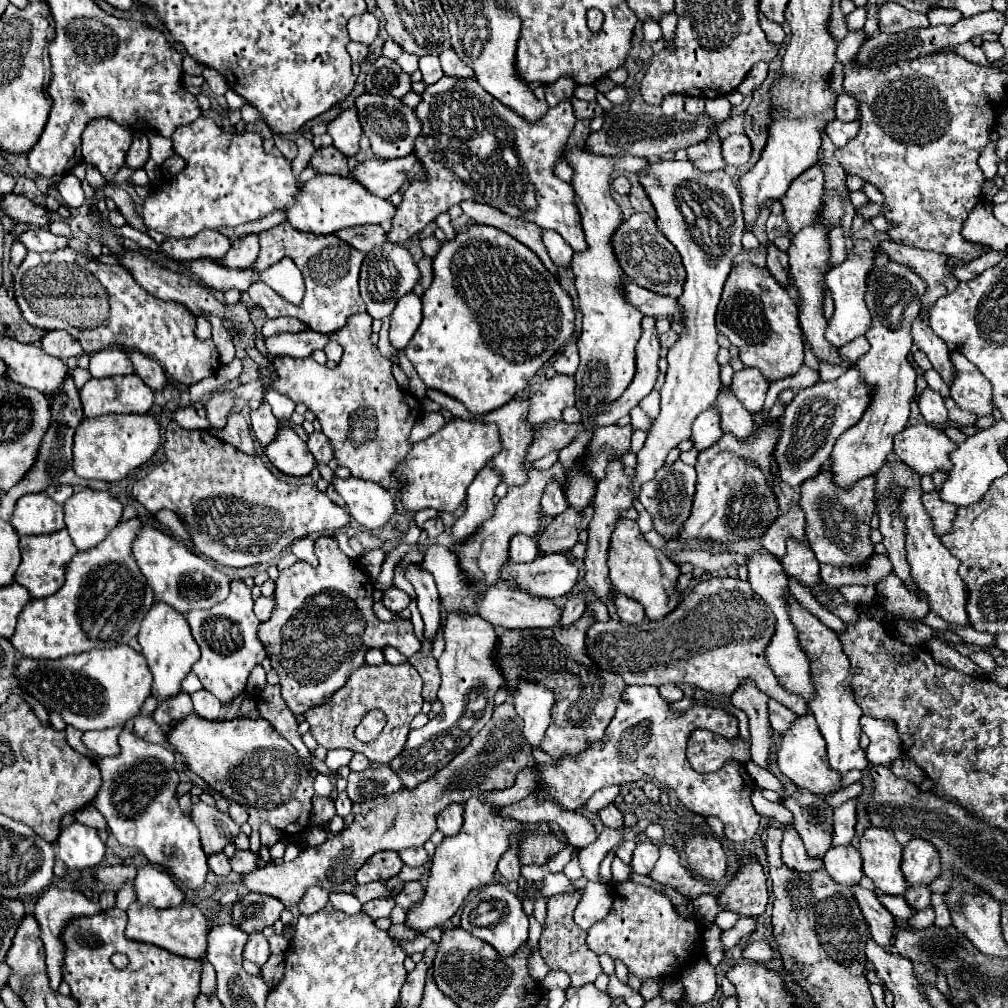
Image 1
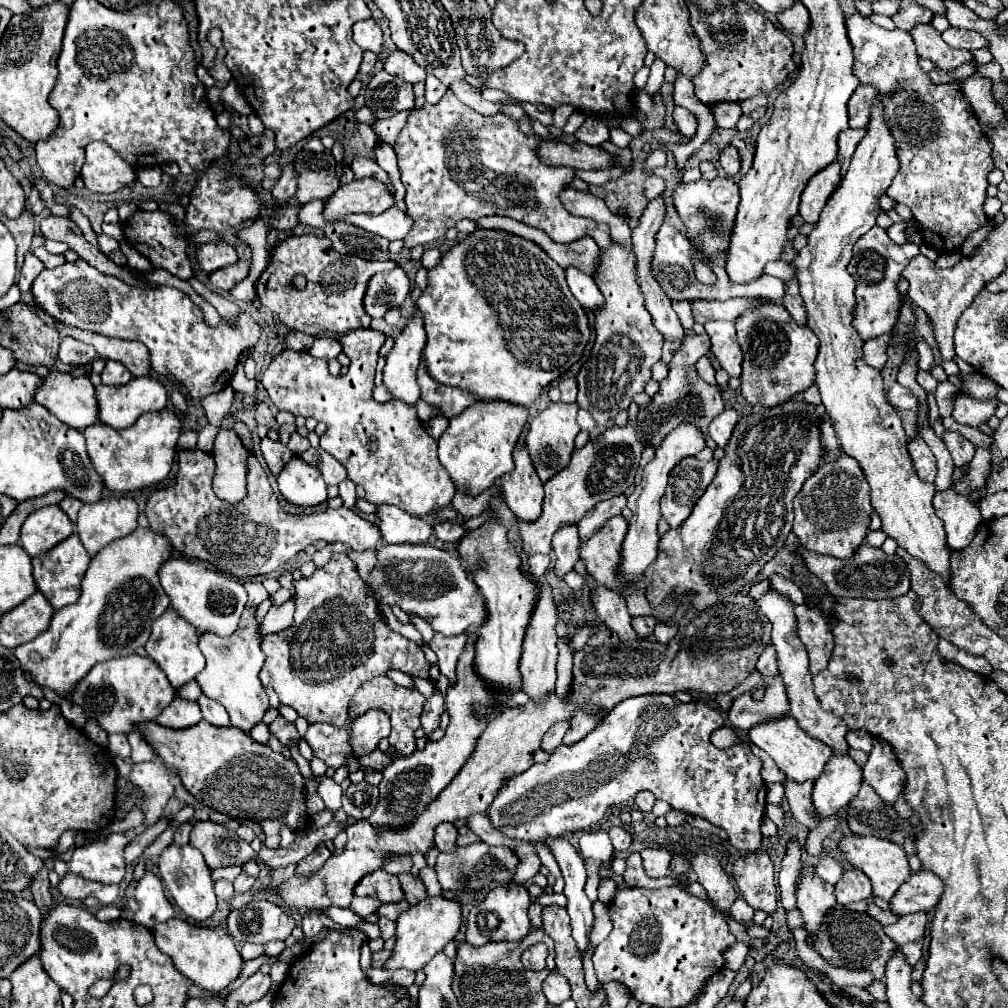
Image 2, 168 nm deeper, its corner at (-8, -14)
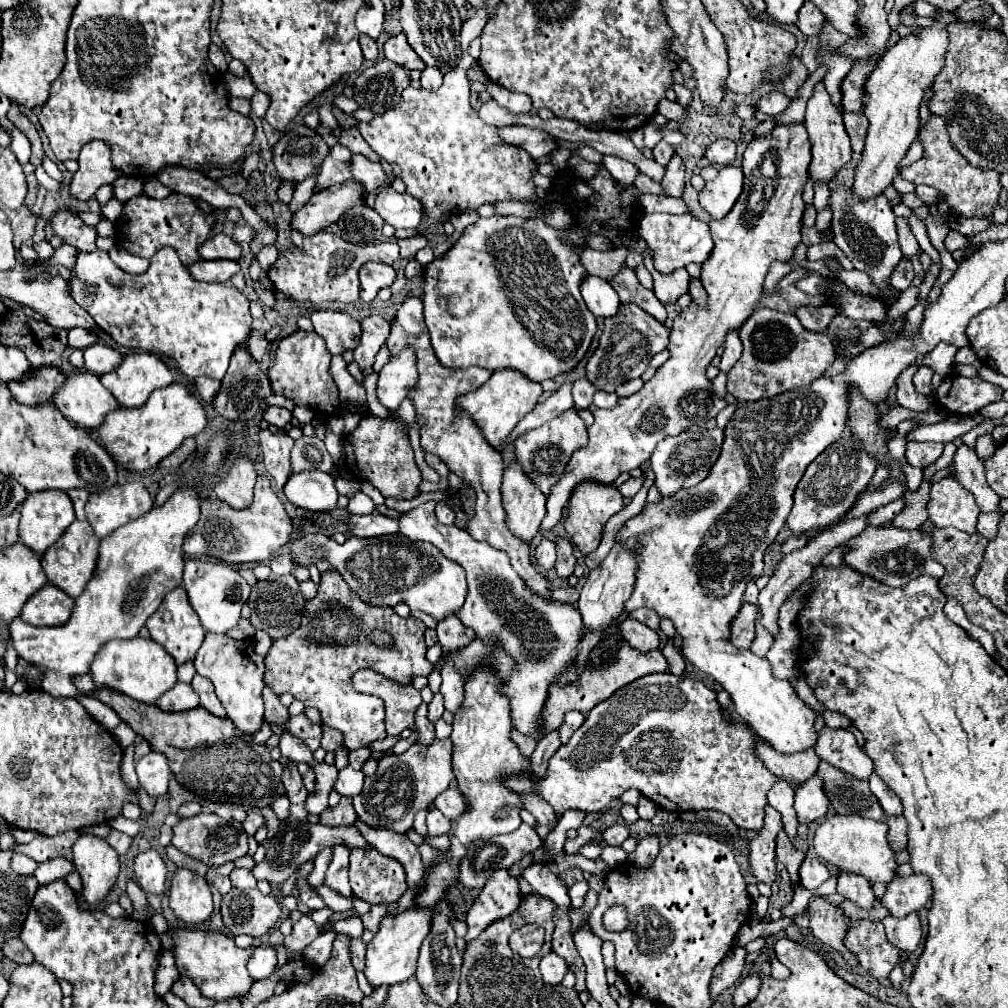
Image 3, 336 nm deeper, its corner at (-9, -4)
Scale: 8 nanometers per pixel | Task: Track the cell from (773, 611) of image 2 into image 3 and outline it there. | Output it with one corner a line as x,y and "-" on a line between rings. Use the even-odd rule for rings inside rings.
821,728
819,740
815,744
815,752
823,762
855,776
855,778
869,778
873,772
871,758
857,746
855,736
843,728

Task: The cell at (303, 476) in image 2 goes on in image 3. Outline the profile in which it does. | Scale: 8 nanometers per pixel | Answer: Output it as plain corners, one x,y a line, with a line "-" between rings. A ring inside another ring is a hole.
293,472
283,488
287,500
309,512
329,512
337,506
337,490
327,472

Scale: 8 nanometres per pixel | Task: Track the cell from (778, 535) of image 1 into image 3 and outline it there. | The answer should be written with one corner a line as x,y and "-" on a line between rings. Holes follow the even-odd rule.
865,528
865,532
861,532
861,536
855,536
853,540
847,540
849,548
843,556
843,564
861,572
863,576
869,578
877,578
879,582
887,584
887,586
905,586
909,580
927,574
933,578
941,578
943,576
943,566
935,560
929,558
929,546
931,546
931,538
927,536
927,532
921,530
899,530
899,528

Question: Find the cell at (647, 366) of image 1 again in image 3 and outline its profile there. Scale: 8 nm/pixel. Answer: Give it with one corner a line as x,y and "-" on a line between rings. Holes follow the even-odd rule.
673,156
671,162
667,164
665,176
661,180
663,196
667,196
667,198
679,198
683,194
683,186
685,186
685,166
683,166
683,162
681,162
679,156

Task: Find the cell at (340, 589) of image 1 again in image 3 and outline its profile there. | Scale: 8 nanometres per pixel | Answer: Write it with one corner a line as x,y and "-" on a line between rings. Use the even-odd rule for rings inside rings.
323,572
315,598
305,604
305,624
301,624
297,632
273,640
265,656
265,684
273,688
277,696
289,692
305,706
317,708
325,726
343,732
347,750
357,750
387,736
385,706
377,696
355,692
351,676
361,668
377,670
399,684
411,684
413,676
429,676
433,664
425,658
425,628
421,620
413,616
401,618
389,606
363,604
339,572
-
373,628
383,628
393,638
393,644
385,648
375,646
369,638

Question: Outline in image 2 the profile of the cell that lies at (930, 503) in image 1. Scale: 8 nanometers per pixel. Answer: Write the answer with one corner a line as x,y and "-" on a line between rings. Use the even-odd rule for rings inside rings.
950,486
934,496
934,508
936,516
944,522
948,546
952,550
964,550
972,542
978,526
982,524
978,506
966,496
960,496

